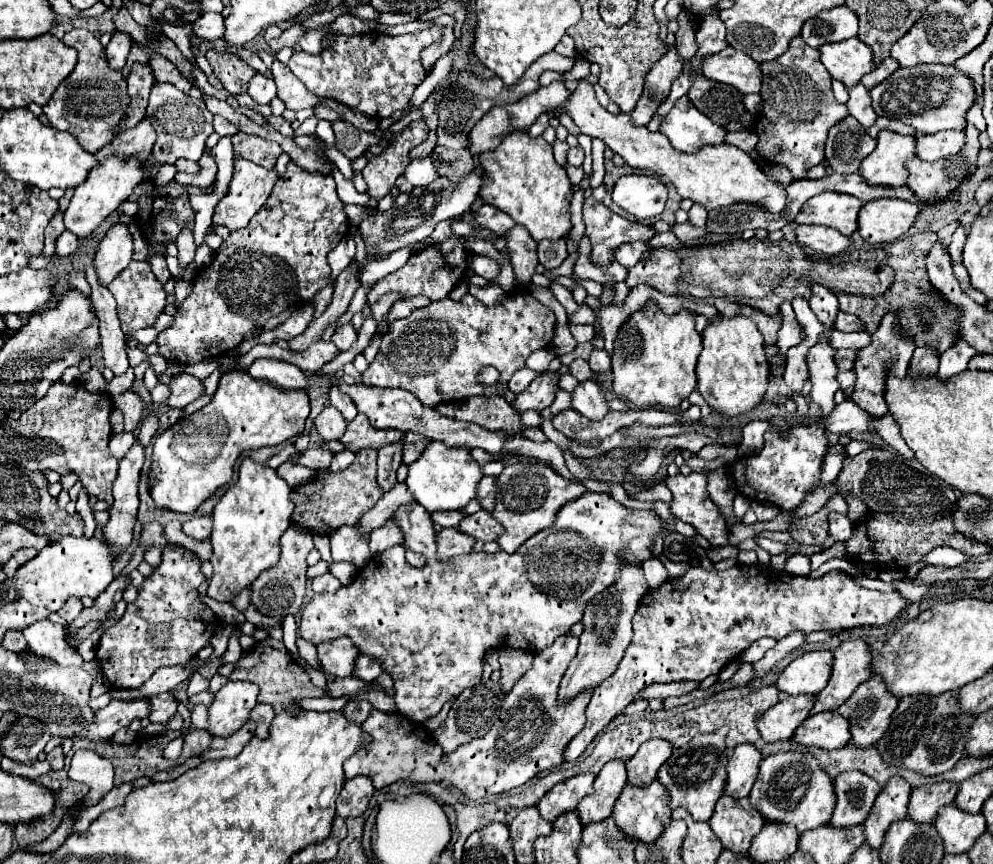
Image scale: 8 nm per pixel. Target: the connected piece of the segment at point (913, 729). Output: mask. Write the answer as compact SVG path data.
M959 690L945 694L915 694L899 700L895 716L885 736L877 742L879 754L891 766L903 766L907 770L933 776L951 770L965 754L969 742L969 728L975 722L975 714L961 712Z

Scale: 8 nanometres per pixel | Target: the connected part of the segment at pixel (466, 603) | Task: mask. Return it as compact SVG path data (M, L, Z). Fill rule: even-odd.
M585 492L577 500L563 504L553 526L531 536L531 540L511 556L499 550L495 554L471 552L449 560L437 560L433 520L421 504L405 504L395 512L395 520L405 534L405 544L375 554L357 578L349 586L339 588L339 592L315 594L301 614L299 632L301 638L313 644L349 636L359 654L367 654L381 662L383 672L391 674L397 712L419 724L437 716L449 698L459 696L465 688L479 682L477 676L481 676L483 656L489 648L539 652L567 634L569 628L579 622L579 616L583 616L583 604L587 604L591 596L603 592L603 588L615 584L621 560L627 560L627 556L635 556L639 562L649 558L653 538L661 532L661 520L651 510L631 510L609 494ZM405 548L421 552L425 556L425 566L413 568L405 560Z

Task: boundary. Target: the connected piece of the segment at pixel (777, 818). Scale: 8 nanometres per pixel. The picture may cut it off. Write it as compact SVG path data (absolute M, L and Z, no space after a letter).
M789 750L761 760L759 776L749 800L753 802L753 808L759 810L769 822L793 824L799 834L803 834L829 822L837 798L833 792L833 780L819 766L817 758L809 750Z

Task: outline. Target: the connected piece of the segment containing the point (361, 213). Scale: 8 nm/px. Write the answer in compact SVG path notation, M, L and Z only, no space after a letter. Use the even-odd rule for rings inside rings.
M345 205L344 211L348 216L350 224L355 227L358 227L365 218L379 212L377 207L373 210L367 210L366 208L363 208L363 206L359 205Z

